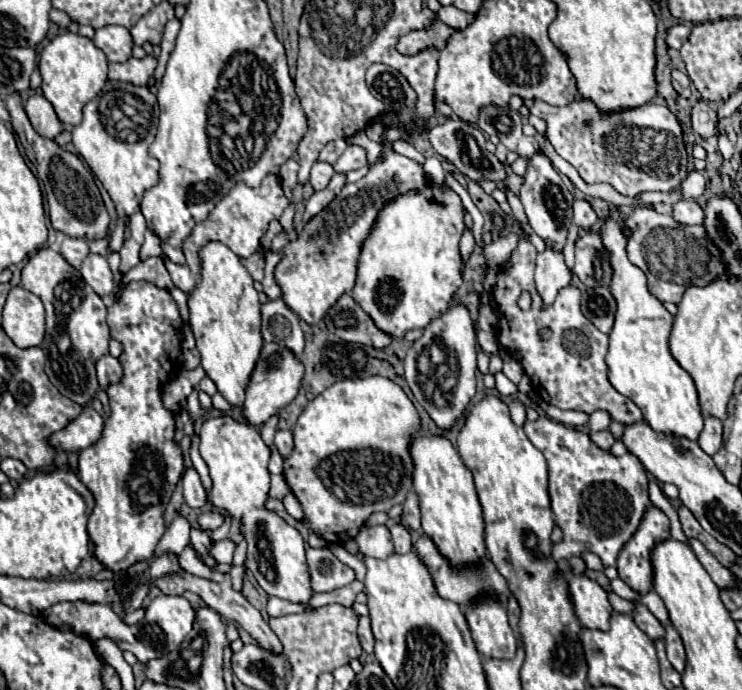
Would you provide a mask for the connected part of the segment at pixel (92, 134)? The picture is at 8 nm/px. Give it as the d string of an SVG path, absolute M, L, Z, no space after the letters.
M93 98L83 106L83 120L81 120L81 124L77 124L71 130L71 134L73 134L75 150L89 164L93 174L101 180L101 184L105 186L105 190L111 194L113 202L117 204L119 222L116 223L115 233L109 234L109 252L117 252L124 244L125 224L123 224L123 220L139 210L143 192L159 182L159 162L149 154L147 138L139 140L135 144L129 144L129 142L121 142L121 140L109 136L99 120L97 104L99 104L99 98Z

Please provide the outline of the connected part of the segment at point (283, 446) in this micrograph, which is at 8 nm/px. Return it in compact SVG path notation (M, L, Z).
M277 430L273 444L277 446L277 450L281 452L281 456L283 456L283 458L285 458L285 456L289 456L289 452L291 452L291 448L293 448L291 432L289 432L289 430Z

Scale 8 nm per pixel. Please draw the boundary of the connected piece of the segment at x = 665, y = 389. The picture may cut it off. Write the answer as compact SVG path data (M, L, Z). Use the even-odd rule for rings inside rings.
M611 212L611 216L605 218L605 226L603 230L599 230L599 234L605 248L611 252L611 292L617 300L615 326L609 334L609 352L605 356L609 382L617 392L633 400L635 406L639 406L645 424L649 424L655 432L697 440L703 428L703 414L697 400L697 390L691 376L671 356L667 344L673 316L647 290L645 274L627 260L627 240L623 236L621 218L617 212Z

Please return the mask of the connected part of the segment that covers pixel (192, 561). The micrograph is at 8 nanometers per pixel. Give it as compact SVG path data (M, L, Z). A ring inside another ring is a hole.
M187 546L179 556L177 556L177 562L181 564L181 570L193 574L193 576L201 576L201 578L209 578L209 580L215 580L215 582L221 582L223 580L223 574L219 572L213 572L211 568L207 568L205 564L199 562L199 558L195 556L195 550L191 546Z

